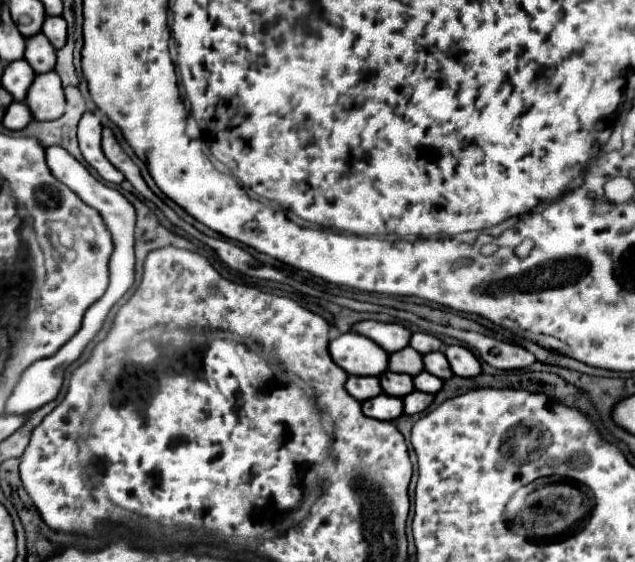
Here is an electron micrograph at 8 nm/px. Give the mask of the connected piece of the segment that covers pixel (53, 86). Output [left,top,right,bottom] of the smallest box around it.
[24,71,66,121]

